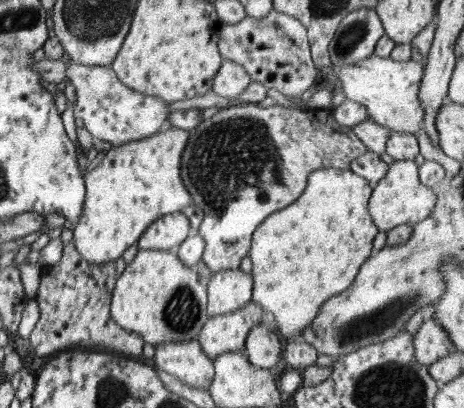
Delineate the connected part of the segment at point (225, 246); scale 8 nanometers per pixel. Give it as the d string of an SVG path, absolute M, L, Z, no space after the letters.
M247 103L235 108L222 107L218 114L202 119L190 131L189 142L184 146L181 180L193 200L197 198L194 202L204 210L198 233L206 242L202 260L211 274L223 269L237 269L241 260L249 254L252 234L257 227L270 214L295 202L305 190L307 178L315 170L350 169L350 162L368 151L368 146L353 132L352 127L340 125L329 110L298 113L284 110L280 105L261 108Z

